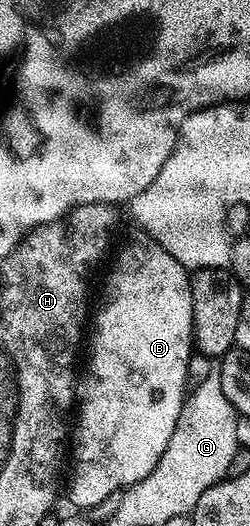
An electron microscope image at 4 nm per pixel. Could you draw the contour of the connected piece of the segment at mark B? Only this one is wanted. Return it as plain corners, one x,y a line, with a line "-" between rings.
148,237
133,239
130,243
125,243
117,251
117,256
113,259
113,264
109,267
109,272
105,275
105,284
101,287
101,295
105,300
101,303
101,308
97,311
97,316
93,319
93,340
89,343
89,364
85,367
85,376
80,376
75,387
75,423
77,428
71,431
71,455
77,462
77,468
73,471
73,476
69,479
69,499
77,507
92,507
97,509
101,504
106,504
118,493
124,492
127,487
134,487
143,477
155,469
159,457
167,449
167,441
171,441
171,433
175,433
175,425
179,421
181,407
185,403
187,394
187,384
189,374
187,373
187,361
190,355
194,354
195,344
193,341
193,302
191,301
191,289
189,281
190,272
167,249
163,249
158,243
154,243

